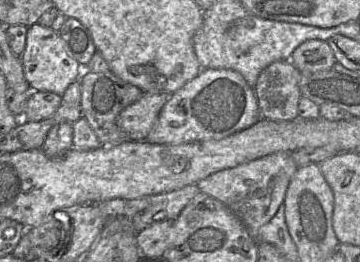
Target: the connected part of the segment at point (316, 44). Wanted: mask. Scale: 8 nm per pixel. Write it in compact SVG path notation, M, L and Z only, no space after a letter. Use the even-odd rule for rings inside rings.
M311 39L293 51L290 61L302 73L330 70L336 59L326 41Z

